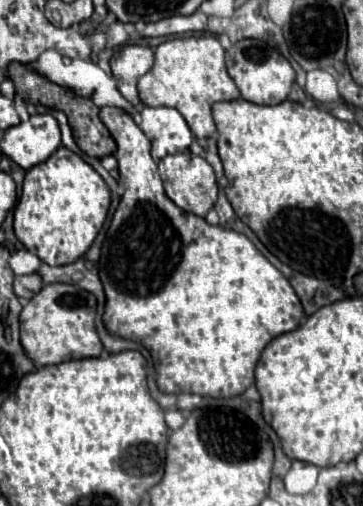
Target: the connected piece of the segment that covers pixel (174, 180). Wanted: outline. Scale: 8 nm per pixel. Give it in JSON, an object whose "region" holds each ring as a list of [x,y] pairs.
{"region":[[[189,151],[183,153],[175,153],[175,155],[167,155],[158,163],[158,172],[165,187],[167,197],[181,207],[185,213],[193,213],[197,217],[205,217],[207,211],[215,205],[217,201],[217,181],[215,181],[215,173],[213,167],[199,155],[193,155]]]}

